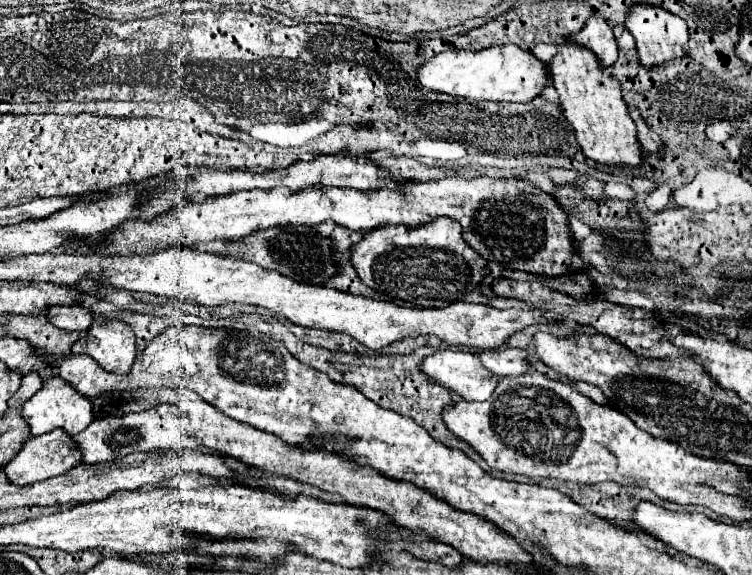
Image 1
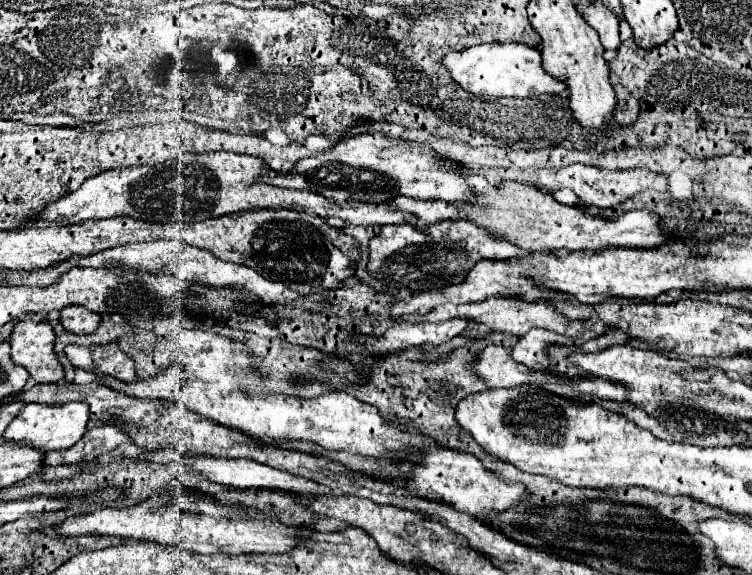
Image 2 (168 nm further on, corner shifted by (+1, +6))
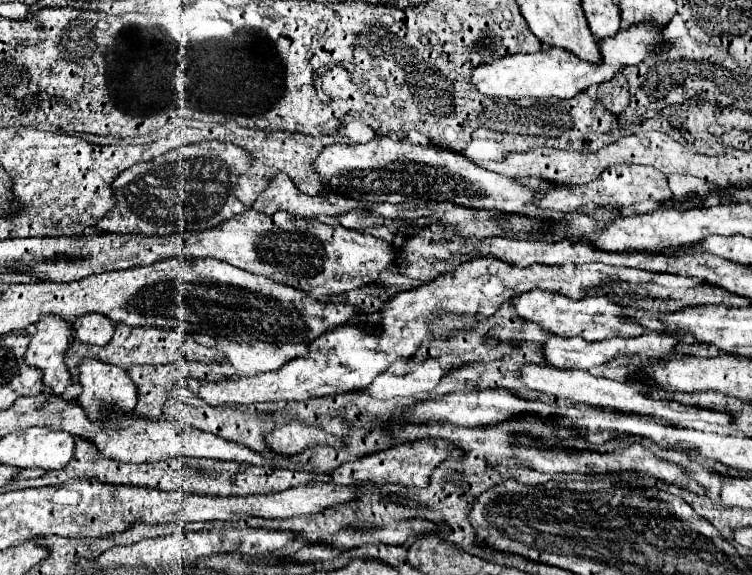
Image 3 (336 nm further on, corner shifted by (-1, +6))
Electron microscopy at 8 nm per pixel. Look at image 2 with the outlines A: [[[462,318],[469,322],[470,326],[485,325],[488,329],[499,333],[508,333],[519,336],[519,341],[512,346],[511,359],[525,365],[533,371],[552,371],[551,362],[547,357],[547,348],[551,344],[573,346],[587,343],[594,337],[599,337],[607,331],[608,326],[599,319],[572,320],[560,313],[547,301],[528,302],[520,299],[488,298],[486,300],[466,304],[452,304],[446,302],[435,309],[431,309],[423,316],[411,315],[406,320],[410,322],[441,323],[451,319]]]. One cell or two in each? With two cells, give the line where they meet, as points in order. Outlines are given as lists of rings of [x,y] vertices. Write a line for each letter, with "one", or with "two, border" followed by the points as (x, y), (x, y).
A: two, border (519, 336), (531, 328), (537, 327), (557, 332), (576, 342)

